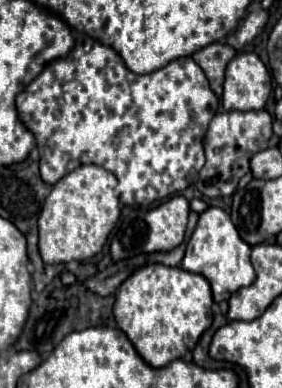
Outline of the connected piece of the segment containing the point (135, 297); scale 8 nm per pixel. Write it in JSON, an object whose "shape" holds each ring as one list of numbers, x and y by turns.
{"shape":[[145,265,137,269,127,281,117,291,115,307,113,307,115,321,119,329,129,337,137,353,145,359,147,365,151,367,165,367,167,363,181,359,187,351,193,351,199,337,203,335,205,329,211,327,213,323,213,293,205,277,197,273,189,273,179,267,167,267,167,265]]}

